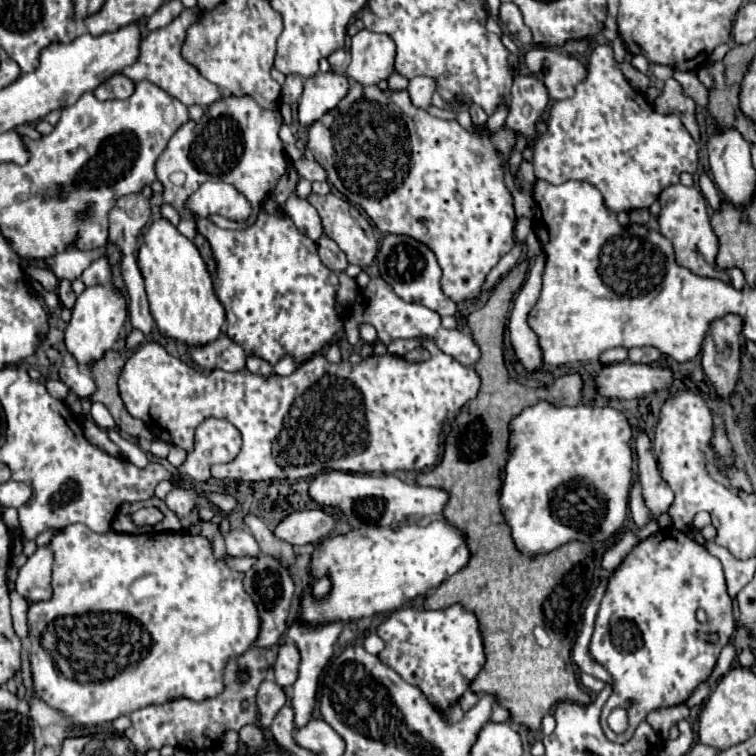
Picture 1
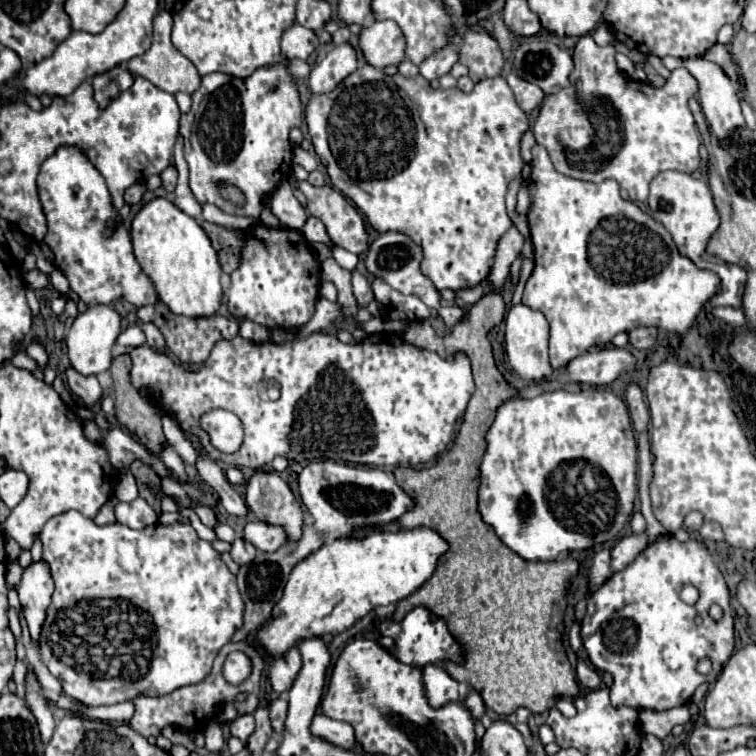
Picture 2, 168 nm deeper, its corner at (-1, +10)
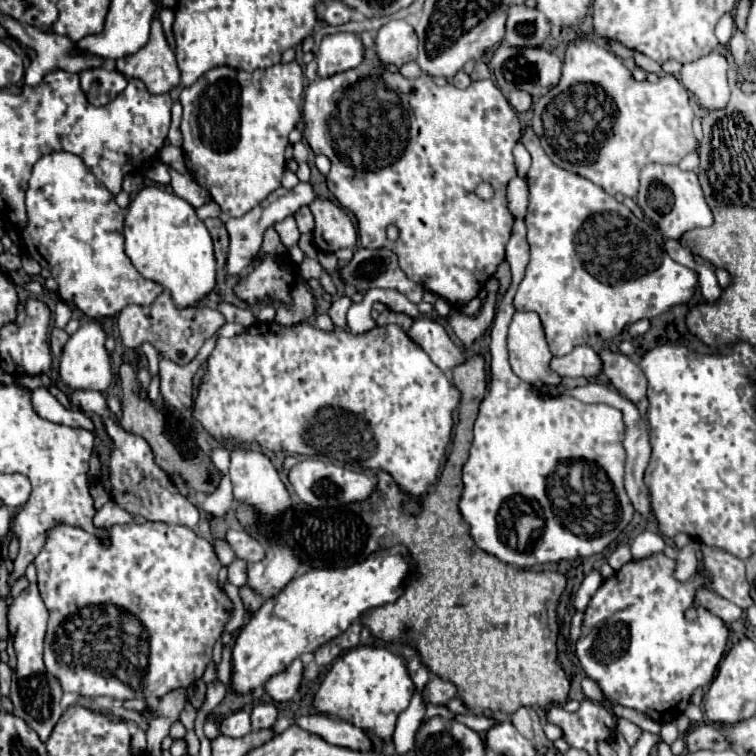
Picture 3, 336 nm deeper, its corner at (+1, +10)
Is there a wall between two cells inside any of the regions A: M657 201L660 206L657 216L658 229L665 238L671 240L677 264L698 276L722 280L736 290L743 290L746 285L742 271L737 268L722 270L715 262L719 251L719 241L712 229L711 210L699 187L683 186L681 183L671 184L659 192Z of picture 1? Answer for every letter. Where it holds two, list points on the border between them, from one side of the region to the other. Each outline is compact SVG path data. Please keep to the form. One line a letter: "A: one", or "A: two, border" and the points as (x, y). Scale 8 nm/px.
A: one

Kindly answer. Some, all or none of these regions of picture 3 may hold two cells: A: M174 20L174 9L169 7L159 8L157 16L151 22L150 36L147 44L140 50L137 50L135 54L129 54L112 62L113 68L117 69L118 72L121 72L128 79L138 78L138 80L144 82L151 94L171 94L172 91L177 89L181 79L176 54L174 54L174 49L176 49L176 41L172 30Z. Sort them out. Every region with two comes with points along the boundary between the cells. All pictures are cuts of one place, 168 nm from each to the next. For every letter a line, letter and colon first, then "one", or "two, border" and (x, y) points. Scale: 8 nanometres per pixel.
A: two, border (157, 16), (166, 42), (173, 49)

